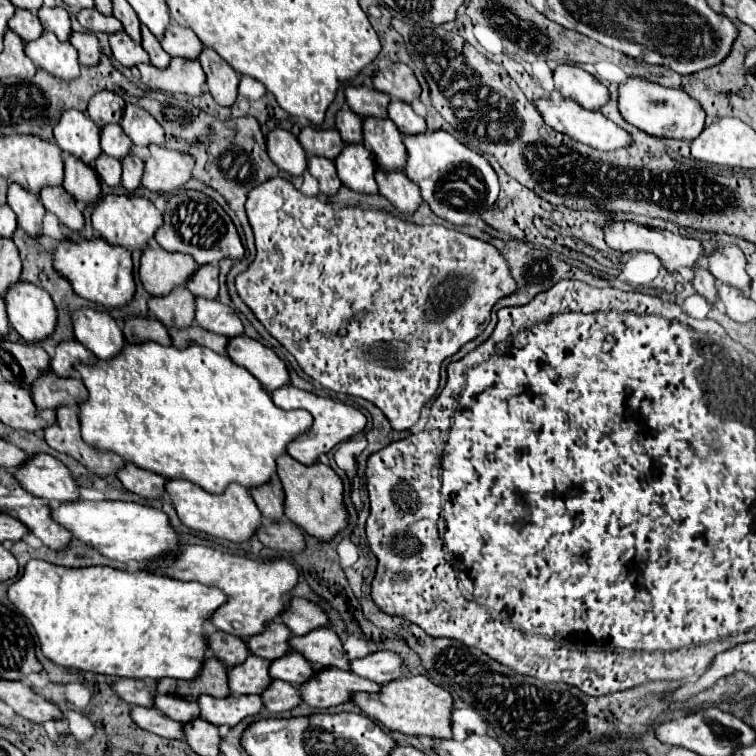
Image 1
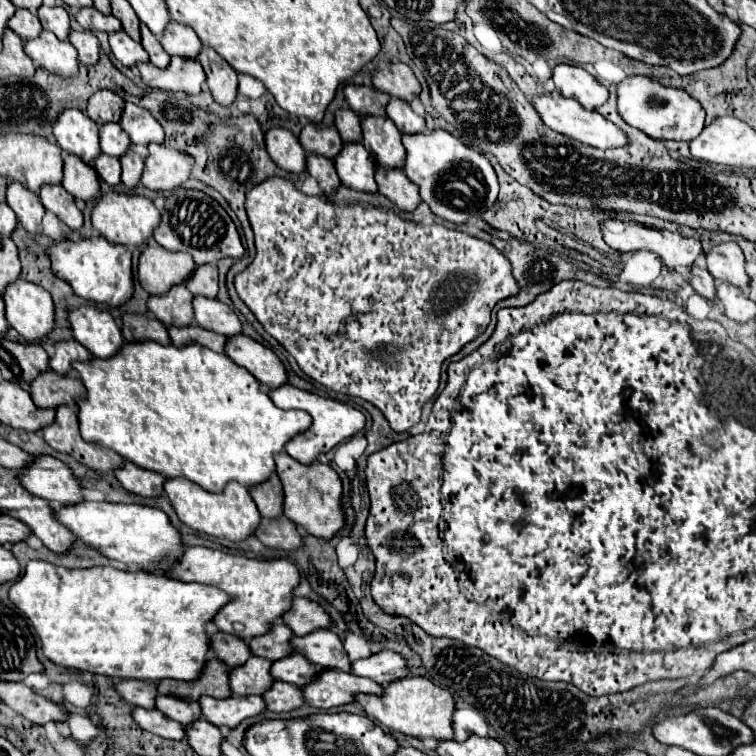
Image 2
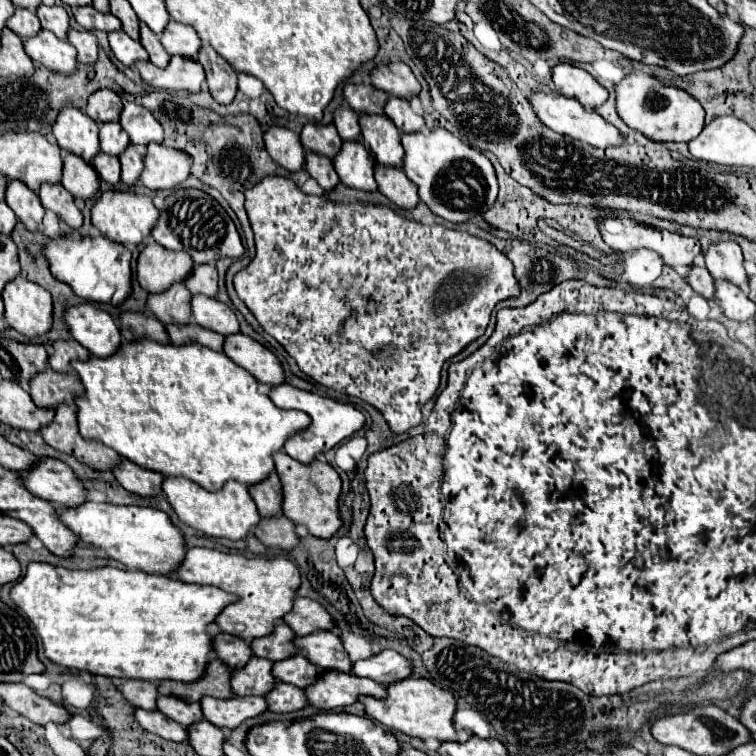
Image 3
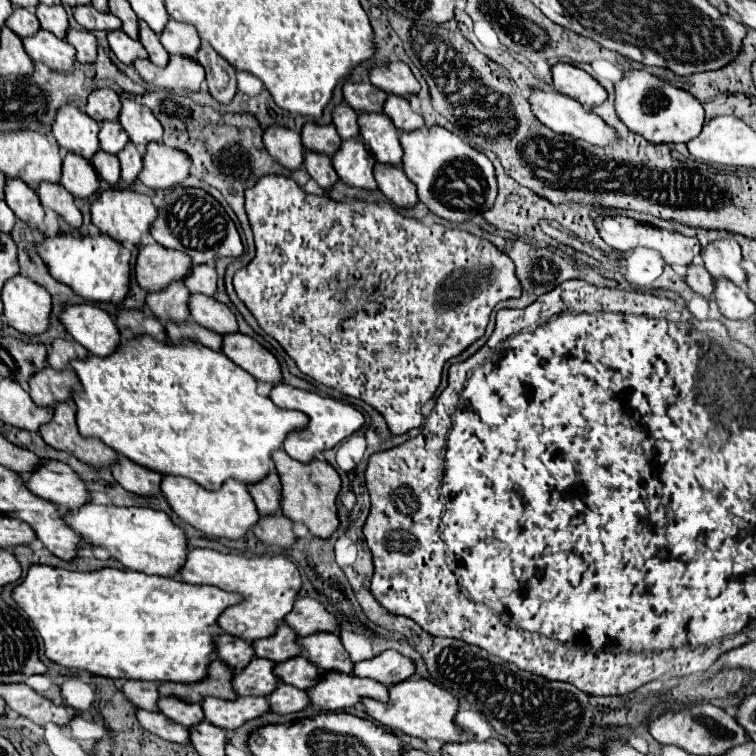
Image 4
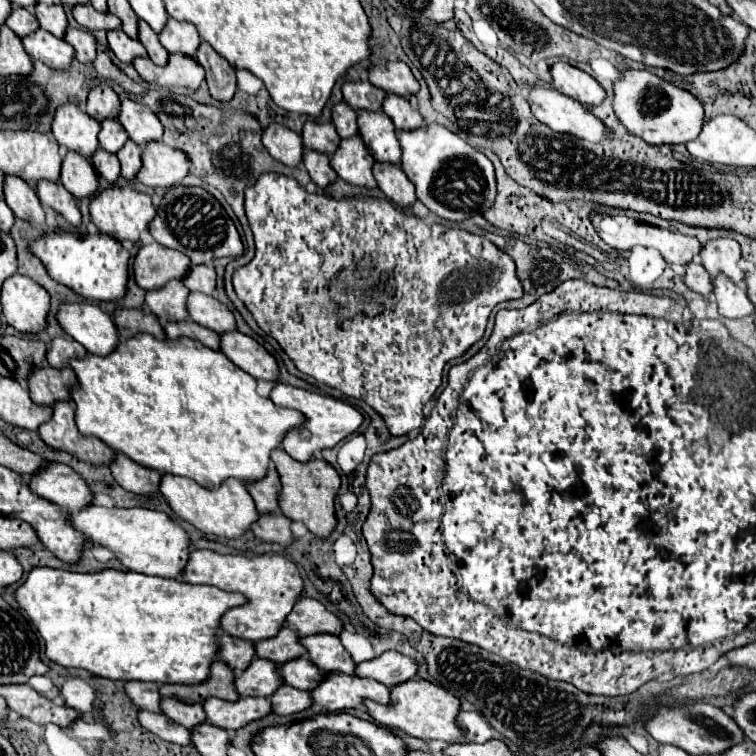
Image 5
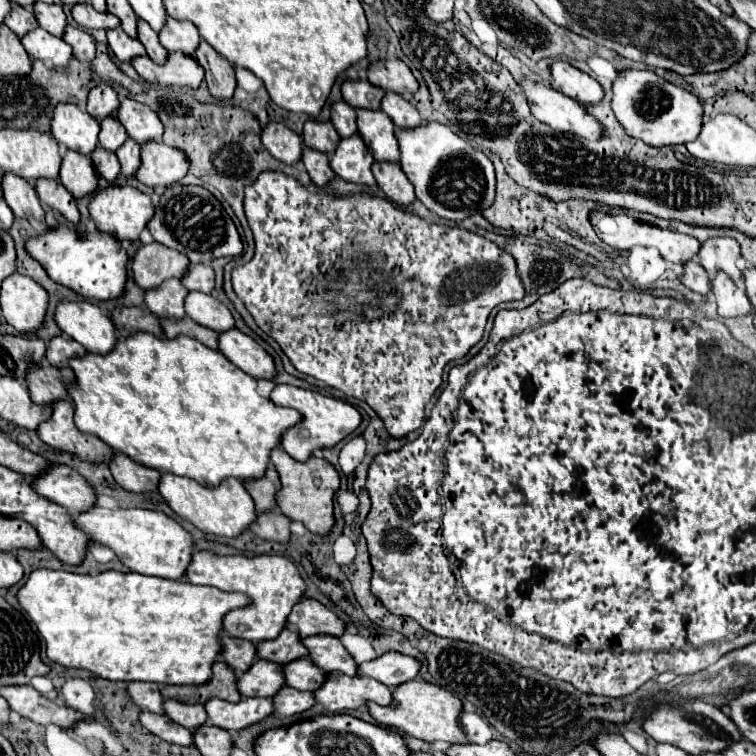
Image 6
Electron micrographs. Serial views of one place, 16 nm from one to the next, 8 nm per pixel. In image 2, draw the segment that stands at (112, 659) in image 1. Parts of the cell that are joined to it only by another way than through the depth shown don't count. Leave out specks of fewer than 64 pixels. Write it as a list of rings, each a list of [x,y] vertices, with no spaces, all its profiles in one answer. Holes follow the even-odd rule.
[[[30,560],[22,578],[10,586],[8,594],[16,608],[30,618],[36,634],[40,636],[44,656],[54,664],[138,680],[196,680],[208,660],[210,648],[204,624],[212,620],[214,612],[230,600],[230,596],[226,596],[220,588],[198,582],[180,582],[164,574],[144,570],[126,572],[110,566],[70,570],[42,560]]]

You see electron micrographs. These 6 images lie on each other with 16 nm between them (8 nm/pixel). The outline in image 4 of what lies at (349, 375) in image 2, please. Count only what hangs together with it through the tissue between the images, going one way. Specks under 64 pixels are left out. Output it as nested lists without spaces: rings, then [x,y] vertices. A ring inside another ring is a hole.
[[[272,174],[272,176],[264,176],[264,180],[260,180],[260,184],[248,188],[246,214],[248,214],[248,220],[250,220],[250,226],[254,232],[256,256],[246,268],[242,268],[234,274],[234,288],[236,288],[238,298],[254,314],[254,318],[258,320],[262,330],[266,334],[270,334],[274,340],[278,340],[278,344],[288,352],[288,356],[296,360],[296,366],[300,368],[300,372],[304,372],[306,376],[314,378],[316,382],[320,382],[328,388],[344,392],[346,396],[360,398],[368,404],[372,402],[372,406],[384,416],[392,434],[404,434],[404,432],[420,426],[420,422],[422,422],[420,410],[438,390],[444,362],[458,356],[462,350],[466,350],[472,342],[476,342],[484,334],[488,320],[490,320],[490,312],[494,310],[494,306],[498,302],[508,300],[508,298],[518,298],[522,292],[520,282],[516,282],[512,262],[494,244],[490,244],[484,238],[472,236],[464,230],[444,228],[442,224],[426,226],[414,218],[406,218],[406,216],[398,214],[396,210],[392,210],[390,204],[360,202],[360,200],[334,202],[326,196],[312,196],[312,194],[302,192],[302,188],[292,178]],[[368,300],[378,304],[376,314],[366,312],[364,306],[368,304]]]

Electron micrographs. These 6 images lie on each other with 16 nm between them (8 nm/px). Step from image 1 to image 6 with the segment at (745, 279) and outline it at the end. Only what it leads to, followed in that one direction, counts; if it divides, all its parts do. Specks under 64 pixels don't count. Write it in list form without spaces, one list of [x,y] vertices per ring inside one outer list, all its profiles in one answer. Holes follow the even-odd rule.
[[[712,238],[706,240],[698,252],[702,266],[710,276],[716,276],[716,272],[728,274],[738,286],[742,286],[742,270],[736,266],[736,260],[740,258],[740,244],[734,238]]]

